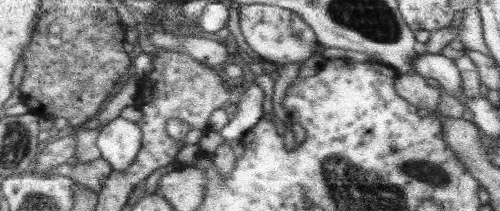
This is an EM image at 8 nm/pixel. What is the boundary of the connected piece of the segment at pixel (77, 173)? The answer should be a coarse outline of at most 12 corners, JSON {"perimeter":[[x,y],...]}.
{"perimeter":[[99,157],[93,162],[64,162],[39,174],[70,177],[99,194],[113,170]]}

